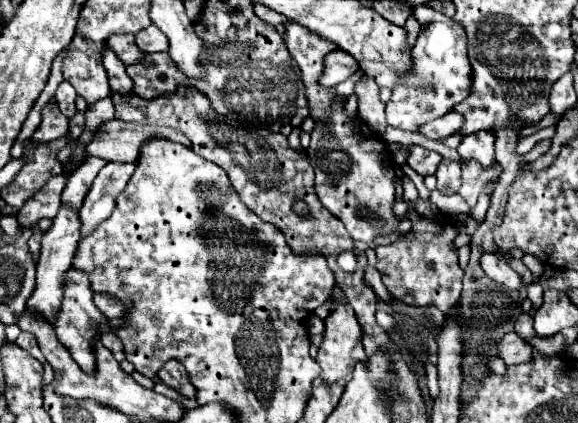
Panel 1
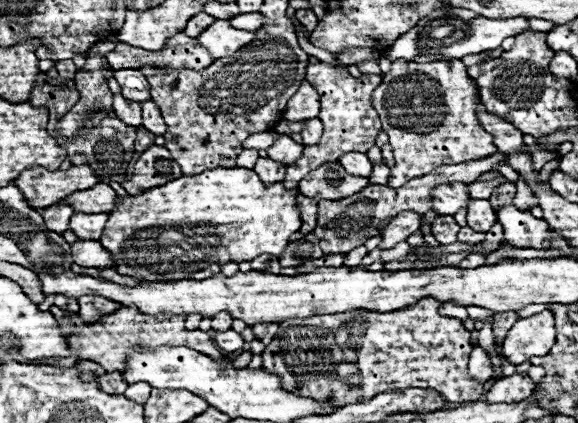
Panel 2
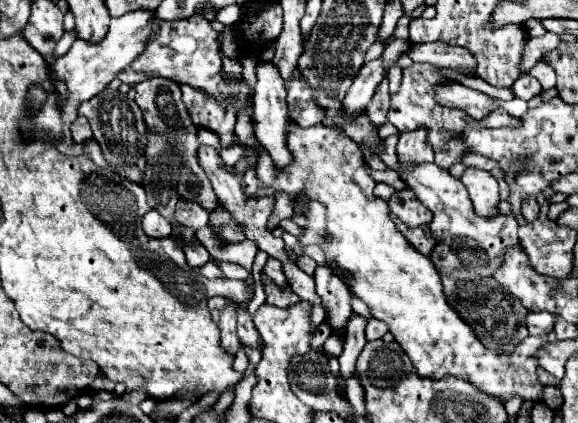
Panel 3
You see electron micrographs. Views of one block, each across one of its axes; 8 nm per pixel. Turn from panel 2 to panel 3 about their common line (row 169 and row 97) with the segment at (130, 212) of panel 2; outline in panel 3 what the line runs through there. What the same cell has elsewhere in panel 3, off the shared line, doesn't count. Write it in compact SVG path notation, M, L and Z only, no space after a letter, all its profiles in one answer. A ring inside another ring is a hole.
M194 14L192 18L184 18L180 22L162 22L160 34L152 34L148 40L148 50L142 58L138 58L134 64L124 68L118 78L120 82L126 82L130 86L150 78L150 76L164 76L178 84L190 84L194 88L202 88L210 96L218 98L218 102L232 102L236 110L242 108L246 98L252 94L252 90L246 86L246 82L234 80L226 82L220 76L220 54L218 54L218 32L214 32L212 26L208 26L208 20L202 14Z

